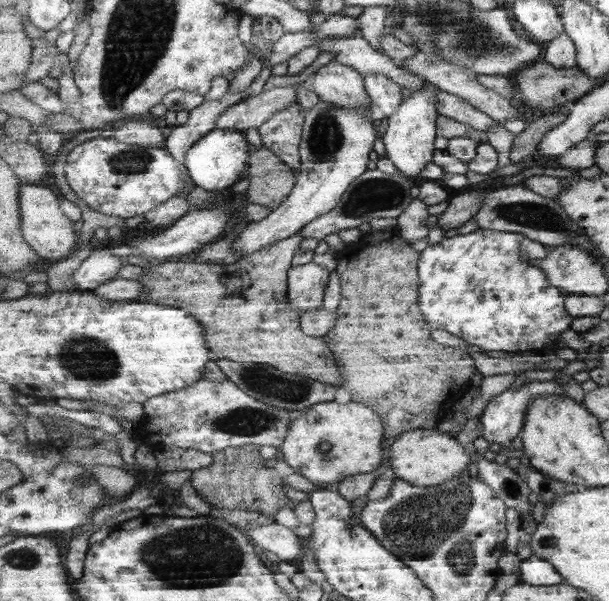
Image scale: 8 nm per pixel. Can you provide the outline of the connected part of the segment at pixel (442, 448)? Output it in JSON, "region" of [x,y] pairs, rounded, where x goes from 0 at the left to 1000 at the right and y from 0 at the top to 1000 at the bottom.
{"region":[[[688,714],[662,720],[650,729],[640,745],[644,750],[642,782],[649,795],[686,810],[732,807],[745,794],[752,794],[752,789],[760,789],[764,782],[768,782],[768,774],[775,769],[775,759],[749,732],[749,725],[729,722],[719,714]]]}

